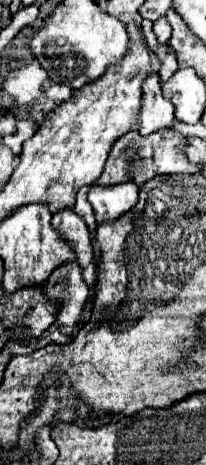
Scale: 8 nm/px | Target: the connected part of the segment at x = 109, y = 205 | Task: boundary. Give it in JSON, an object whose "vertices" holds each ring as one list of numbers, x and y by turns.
{"vertices":[[121,182,113,186,89,186,87,198,91,206,95,208,97,222,113,222,121,214,125,214,129,208,137,204,137,184,135,182]]}

